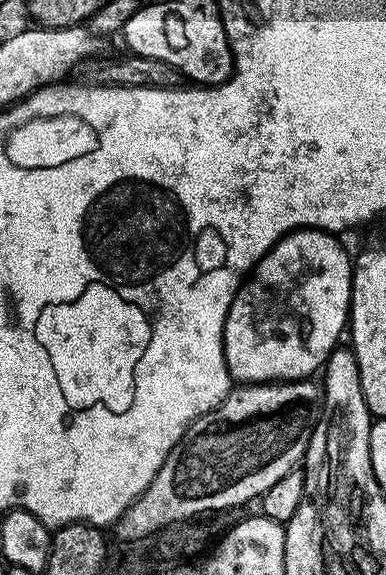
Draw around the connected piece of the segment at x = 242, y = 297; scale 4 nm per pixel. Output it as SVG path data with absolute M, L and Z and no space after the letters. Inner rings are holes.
M301 229L291 231L288 235L281 237L273 247L260 258L260 262L252 268L245 282L240 284L240 290L237 291L234 301L228 310L226 325L224 326L224 356L228 373L232 376L237 384L245 383L278 383L289 379L307 379L315 376L323 368L324 363L328 360L330 352L336 350L341 342L340 334L345 334L346 324L350 319L350 308L352 306L352 269L353 260L348 259L344 252L344 247L339 243L335 234L326 231L317 231L315 229Z

